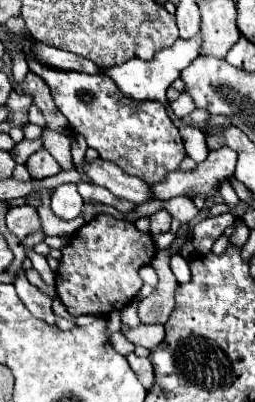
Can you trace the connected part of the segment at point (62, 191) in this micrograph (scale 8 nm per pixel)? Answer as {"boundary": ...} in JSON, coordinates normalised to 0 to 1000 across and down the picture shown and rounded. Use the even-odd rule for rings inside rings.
{"boundary":[[[263,455],[263,460],[231,460],[208,480],[200,480],[200,520],[224,540],[278,550],[294,540],[318,535],[325,520],[325,495],[302,480],[294,455]]]}

